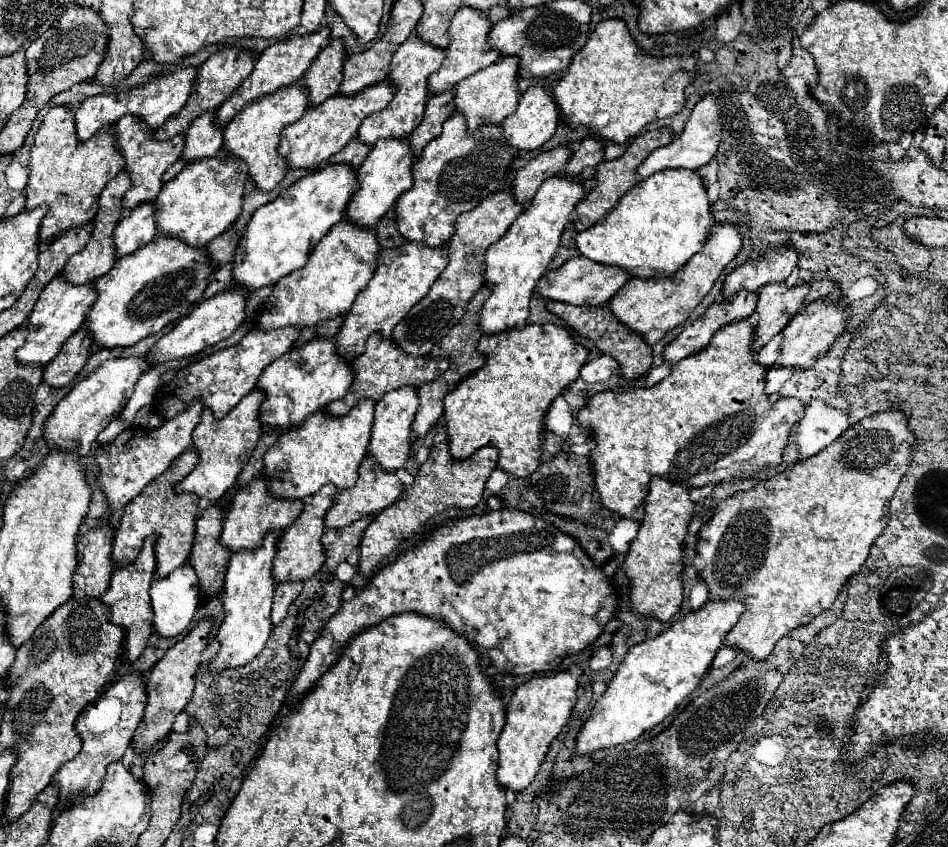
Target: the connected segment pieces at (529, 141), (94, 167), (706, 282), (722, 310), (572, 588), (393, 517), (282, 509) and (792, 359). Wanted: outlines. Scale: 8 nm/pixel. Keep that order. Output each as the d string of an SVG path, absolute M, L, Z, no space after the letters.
M536 85L520 97L516 111L504 119L502 135L510 147L534 151L554 135L558 121L558 105L544 87Z
M52 107L36 131L28 169L30 177L24 209L30 211L48 205L48 213L40 225L38 243L54 241L74 227L88 225L96 215L102 189L124 169L122 155L114 149L114 125L106 125L106 129L100 129L90 141L78 143L74 133L74 113L66 107Z
M718 225L714 227L712 235L708 237L702 251L698 251L684 267L682 271L674 273L666 279L638 279L632 277L608 303L608 309L612 315L630 331L644 335L652 329L658 331L670 331L684 323L694 307L704 299L704 295L712 289L714 281L720 277L722 269L738 255L742 249L742 235L734 225Z
M740 291L730 301L710 305L710 309L702 317L698 317L672 343L664 347L662 353L664 361L668 365L674 365L684 357L702 351L718 329L748 319L754 313L754 309L756 309L756 293L748 293L748 291Z
M504 507L502 511L490 511L486 515L472 515L472 517L464 517L464 519L458 519L450 525L442 525L440 529L436 529L422 545L402 553L392 565L386 565L382 571L378 571L372 579L372 583L360 591L358 595L354 595L350 601L344 601L338 609L338 613L326 623L322 635L312 643L312 649L310 649L310 655L298 675L298 679L294 681L292 689L288 691L286 695L286 701L290 707L294 707L296 703L302 701L302 697L306 693L310 693L310 689L316 685L316 681L330 669L334 667L334 663L340 659L342 651L346 649L346 645L350 643L352 637L356 637L362 629L368 629L368 627L374 627L378 623L382 623L384 619L392 617L392 615L400 615L400 613L420 613L420 615L428 615L436 621L442 621L444 625L448 625L454 633L466 637L472 645L472 649L478 651L480 657L488 657L492 661L492 665L498 669L498 673L504 673L504 675L532 675L532 673L546 673L546 671L552 671L556 669L568 655L574 655L574 653L580 653L582 649L586 649L606 627L606 623L610 621L610 617L614 615L614 609L616 609L616 593L610 585L610 581L604 577L604 573L588 559L588 555L582 551L582 547L570 537L570 535L564 535L560 533L556 527L552 527L550 523L546 523L544 519L540 517L532 517L530 513L524 513L520 509L508 509Z
M440 443L434 447L428 455L428 461L418 469L414 483L408 487L408 491L386 511L382 511L362 533L360 539L360 559L358 559L358 571L364 579L368 579L374 571L374 567L388 557L402 541L418 533L428 519L436 517L444 509L472 509L482 497L484 483L490 477L490 473L498 465L498 449L496 447L482 447L472 457L464 461L450 461L448 443Z
M260 477L260 479L256 479L256 481L248 483L248 485L244 485L236 493L236 497L232 499L232 509L228 511L228 515L224 519L220 545L230 549L232 553L258 549L258 547L262 547L262 541L264 541L264 537L268 533L288 529L298 519L300 511L302 511L300 501L282 501L282 499L270 497L268 491L266 491L266 483Z
M818 299L810 305L806 305L782 331L784 339L780 343L780 357L776 361L778 367L794 367L794 369L808 369L812 367L820 357L828 353L834 339L840 337L846 329L848 315L838 309L836 303L824 303L824 299Z

